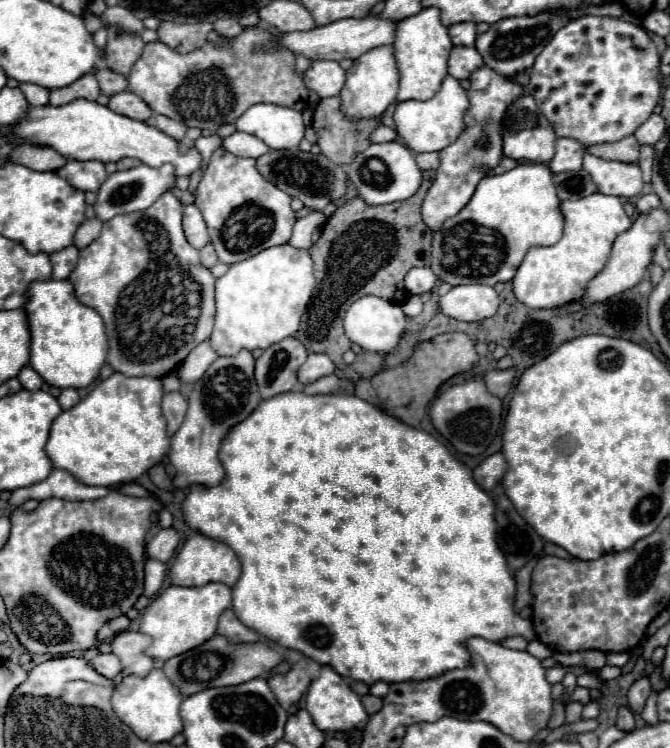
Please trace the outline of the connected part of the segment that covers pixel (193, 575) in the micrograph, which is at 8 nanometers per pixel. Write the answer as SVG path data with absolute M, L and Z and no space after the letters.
M193 533L185 545L179 549L171 569L169 569L169 579L173 585L181 587L201 587L207 583L225 583L227 587L233 587L241 575L241 563L237 555L233 553L231 547L227 547L221 541L209 539L201 533Z

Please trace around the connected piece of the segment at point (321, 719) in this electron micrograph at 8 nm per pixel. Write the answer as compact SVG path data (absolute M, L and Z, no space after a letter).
M323 667L321 675L309 685L307 693L307 711L313 717L313 723L321 731L351 731L351 729L361 729L367 723L367 713L359 701L359 697L345 685L345 681L331 669Z

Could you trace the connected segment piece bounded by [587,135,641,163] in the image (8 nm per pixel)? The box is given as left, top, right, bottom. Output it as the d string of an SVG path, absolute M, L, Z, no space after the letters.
M633 135L621 139L621 143L609 143L601 147L589 147L587 151L609 161L621 161L621 163L637 163L639 161L639 143Z

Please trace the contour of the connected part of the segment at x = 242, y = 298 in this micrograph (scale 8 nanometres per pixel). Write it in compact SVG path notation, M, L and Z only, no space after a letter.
M291 245L269 247L257 253L255 257L229 265L229 271L223 277L219 277L215 285L217 315L209 343L219 355L237 355L237 351L241 349L249 349L249 351L267 349L269 345L279 343L285 337L291 337L299 329L299 321L311 299L313 285L315 285L315 277L313 277L313 261L309 257L309 251L295 249Z

